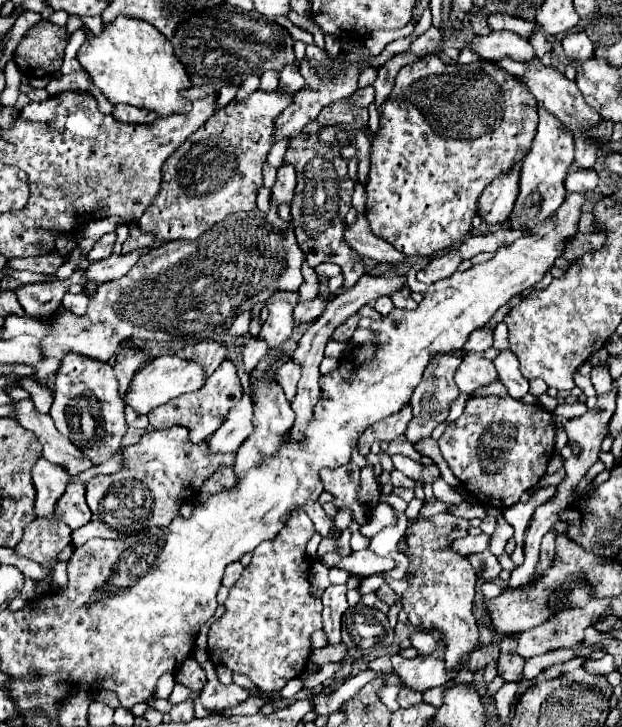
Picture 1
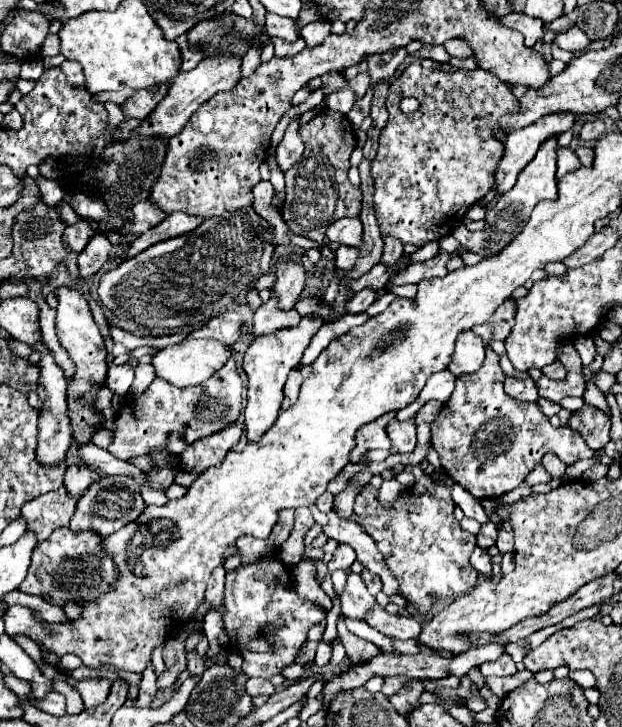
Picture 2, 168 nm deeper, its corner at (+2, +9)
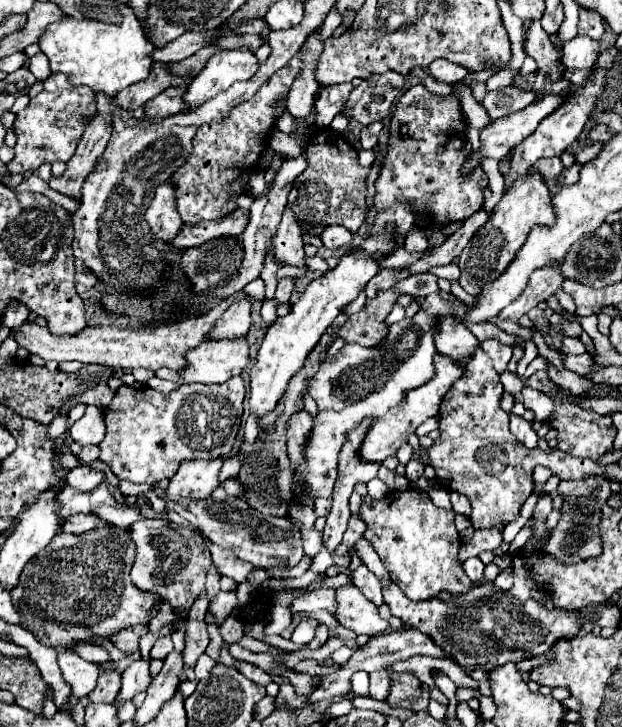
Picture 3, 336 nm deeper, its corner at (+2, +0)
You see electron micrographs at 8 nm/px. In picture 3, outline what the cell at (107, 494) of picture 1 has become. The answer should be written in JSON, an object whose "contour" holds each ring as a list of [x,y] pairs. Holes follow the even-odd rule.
{"contour":[[[74,514],[74,516],[70,516],[70,518],[64,520],[64,524],[62,524],[60,530],[66,532],[66,534],[82,534],[82,532],[92,530],[96,526],[106,526],[106,522],[98,520],[92,514]]]}

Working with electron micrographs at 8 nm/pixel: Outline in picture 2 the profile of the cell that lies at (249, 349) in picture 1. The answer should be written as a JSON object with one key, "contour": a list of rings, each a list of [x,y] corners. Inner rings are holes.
{"contour":[[[270,297],[268,303],[262,303],[260,309],[254,313],[254,337],[260,337],[260,335],[268,335],[272,331],[278,331],[278,329],[288,329],[288,327],[296,327],[300,325],[300,313],[296,309],[292,311],[278,311],[276,309],[276,299]]]}

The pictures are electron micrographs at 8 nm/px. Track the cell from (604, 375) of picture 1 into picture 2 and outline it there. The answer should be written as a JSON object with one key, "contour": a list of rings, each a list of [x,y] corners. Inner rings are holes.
{"contour":[[[584,337],[584,341],[576,341],[576,351],[580,353],[582,357],[582,365],[590,365],[596,357],[596,347],[594,347],[594,341],[592,337]]]}

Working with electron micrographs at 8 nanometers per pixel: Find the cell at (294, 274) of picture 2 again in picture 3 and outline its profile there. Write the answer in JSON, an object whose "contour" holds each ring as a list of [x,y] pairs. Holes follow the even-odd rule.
{"contour":[[[288,204],[282,220],[278,224],[278,230],[272,238],[272,244],[276,248],[276,260],[292,266],[304,264],[304,242],[302,242],[302,228],[296,222],[296,216],[292,212],[292,206]]]}

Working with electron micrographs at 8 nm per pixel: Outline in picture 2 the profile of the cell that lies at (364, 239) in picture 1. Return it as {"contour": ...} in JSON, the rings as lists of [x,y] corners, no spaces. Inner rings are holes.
{"contour":[[[346,217],[328,227],[328,239],[348,247],[362,247],[364,245],[362,233],[364,233],[364,227],[360,217]]]}

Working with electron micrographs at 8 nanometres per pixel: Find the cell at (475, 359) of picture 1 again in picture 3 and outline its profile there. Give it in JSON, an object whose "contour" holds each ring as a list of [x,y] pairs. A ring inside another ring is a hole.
{"contour":[[[436,316],[436,334],[434,346],[440,354],[468,362],[468,358],[476,352],[478,340],[476,336],[456,318],[450,316]]]}

